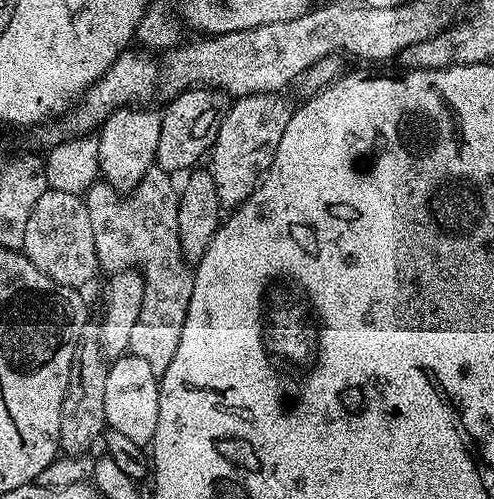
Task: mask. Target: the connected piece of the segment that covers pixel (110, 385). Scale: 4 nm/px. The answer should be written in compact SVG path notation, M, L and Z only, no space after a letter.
M127 352L121 358L113 359L109 363L105 381L104 416L106 417L107 427L120 432L121 435L128 436L133 443L143 448L149 447L156 436L156 420L160 416L159 381L159 375L154 374L151 366L145 360L140 360L140 356Z

